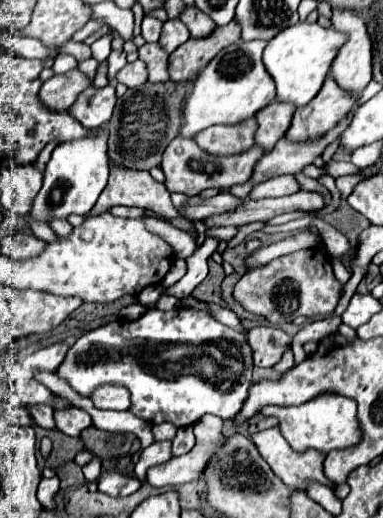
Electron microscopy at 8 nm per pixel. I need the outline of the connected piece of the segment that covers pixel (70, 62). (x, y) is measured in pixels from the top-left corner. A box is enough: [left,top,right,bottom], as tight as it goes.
[53,54,77,74]

